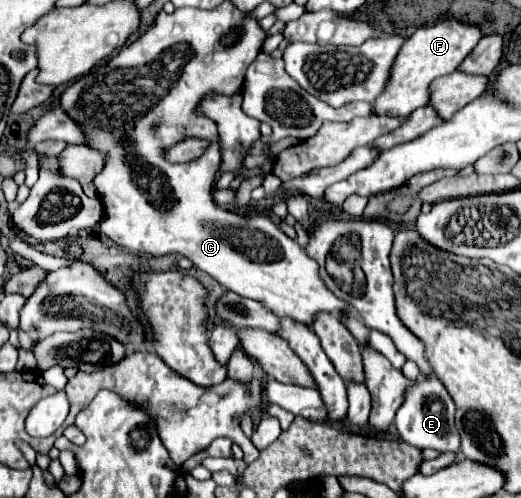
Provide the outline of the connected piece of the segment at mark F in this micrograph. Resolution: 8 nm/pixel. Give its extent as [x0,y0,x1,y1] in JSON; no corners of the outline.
[373,19,481,117]

